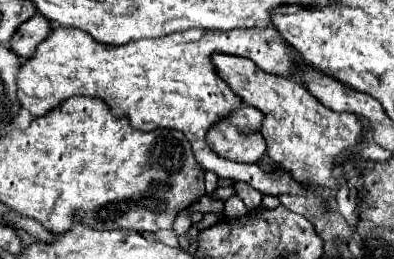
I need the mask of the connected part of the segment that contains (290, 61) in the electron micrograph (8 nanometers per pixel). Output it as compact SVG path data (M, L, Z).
M53 25L47 39L43 39L31 59L25 59L19 73L17 73L17 93L19 103L23 109L27 109L31 115L41 117L55 109L59 103L73 95L85 95L85 97L99 97L105 101L109 111L115 117L127 117L129 125L139 131L155 131L155 129L175 129L181 131L187 141L191 141L191 147L195 149L195 159L199 165L203 165L205 171L213 171L223 179L231 181L245 181L253 189L259 189L265 195L279 195L279 193L303 193L303 185L297 183L287 173L265 173L259 171L257 165L235 165L235 162L224 160L209 149L205 143L205 133L213 123L223 119L227 113L235 111L241 105L241 99L229 89L229 85L215 73L211 55L213 53L231 53L251 59L255 65L269 73L277 73L283 77L291 77L291 69L295 67L297 51L293 51L281 37L275 33L273 27L267 29L235 29L235 31L207 31L207 29L187 29L179 33L171 33L159 39L139 39L131 41L127 45L103 45L97 43L89 33L83 33L81 29L61 27Z

